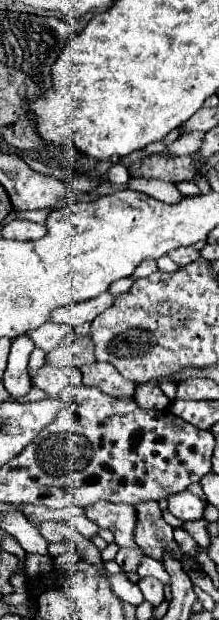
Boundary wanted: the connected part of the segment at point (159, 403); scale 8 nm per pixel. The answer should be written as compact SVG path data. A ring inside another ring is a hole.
M150 382L138 384L134 400L144 410L166 410L168 404L170 404L170 400L164 396L164 392Z

